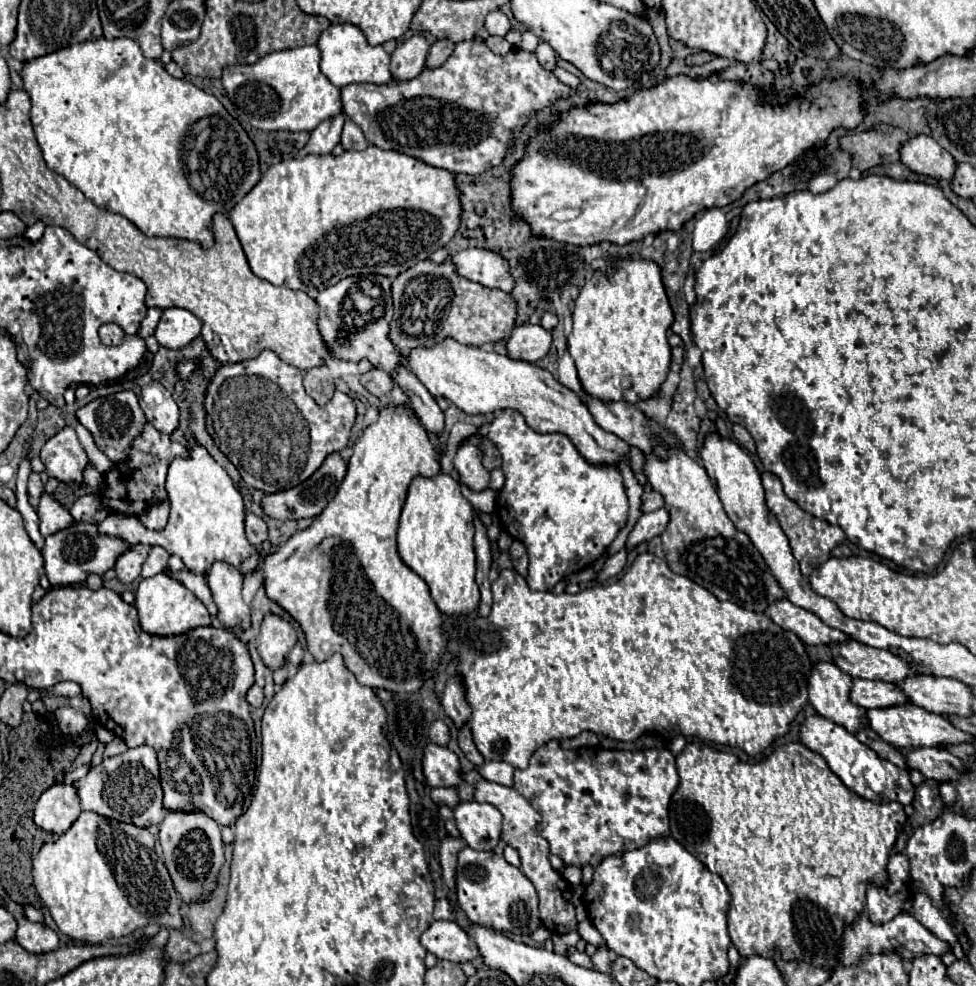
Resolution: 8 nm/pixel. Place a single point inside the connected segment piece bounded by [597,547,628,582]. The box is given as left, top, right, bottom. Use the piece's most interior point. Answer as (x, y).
(614, 564)

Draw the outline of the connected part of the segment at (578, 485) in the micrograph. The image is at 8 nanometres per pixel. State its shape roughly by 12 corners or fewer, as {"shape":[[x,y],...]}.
{"shape":[[517,410],[489,426],[527,584],[591,566],[627,524],[615,466]]}

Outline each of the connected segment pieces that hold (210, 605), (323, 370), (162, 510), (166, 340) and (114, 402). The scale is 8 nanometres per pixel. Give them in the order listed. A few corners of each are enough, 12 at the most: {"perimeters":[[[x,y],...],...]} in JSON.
{"perimeters":[[[189,572],[171,576],[181,580],[207,606],[211,616],[217,606],[211,598],[205,576]],[[327,366],[305,372],[303,386],[319,404],[335,392]],[[161,502],[139,516],[149,530],[163,530],[169,518],[169,504]],[[165,308],[155,330],[161,346],[179,350],[201,332],[185,308]],[[131,390],[77,410],[115,464],[147,422]]]}

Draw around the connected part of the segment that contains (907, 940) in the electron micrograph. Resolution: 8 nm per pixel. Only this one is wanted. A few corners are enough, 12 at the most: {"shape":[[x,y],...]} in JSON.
{"shape":[[907,912],[871,924],[861,914],[845,930],[839,966],[867,952],[897,952],[905,962],[943,956],[951,944]]}

